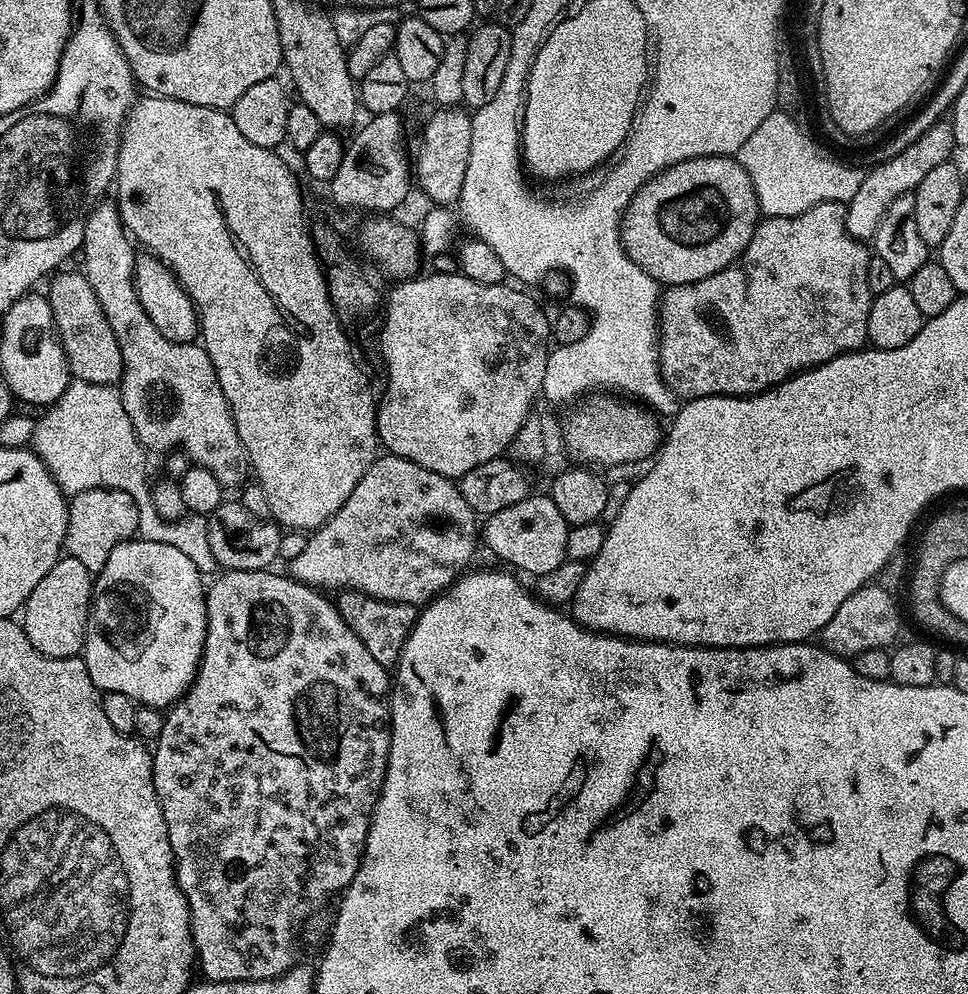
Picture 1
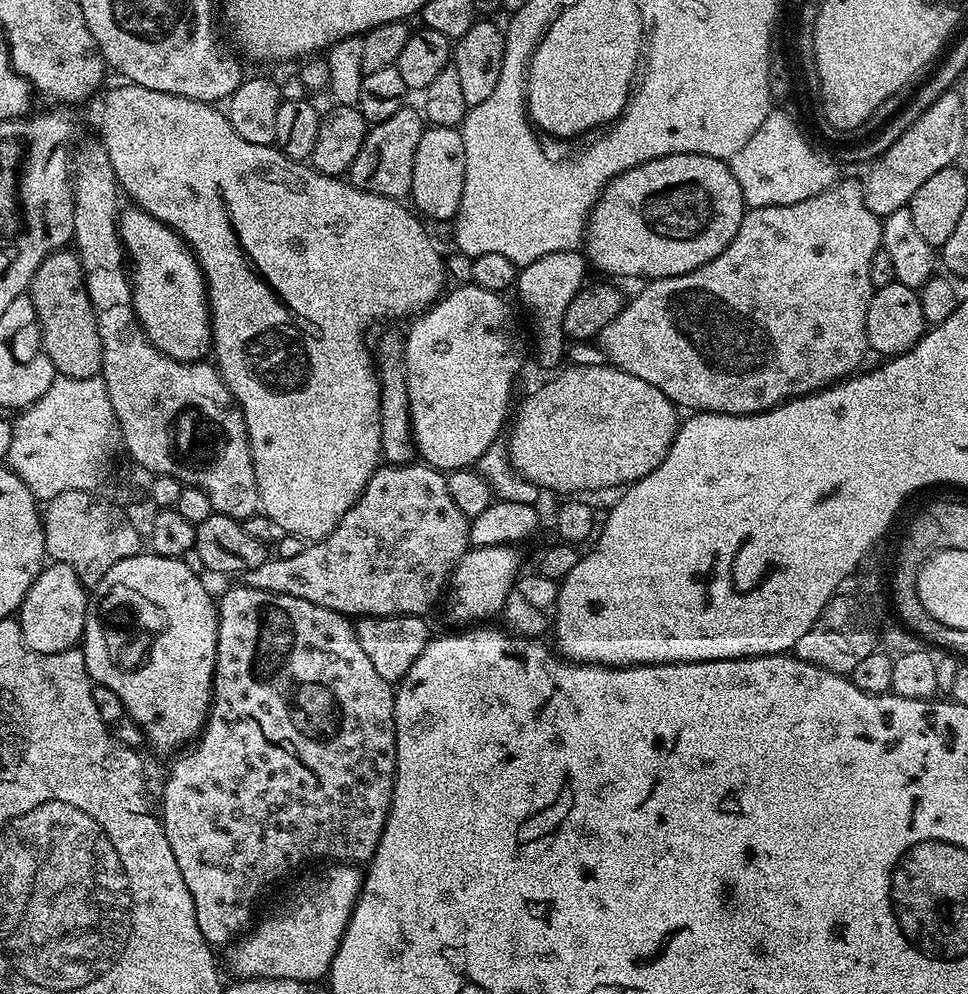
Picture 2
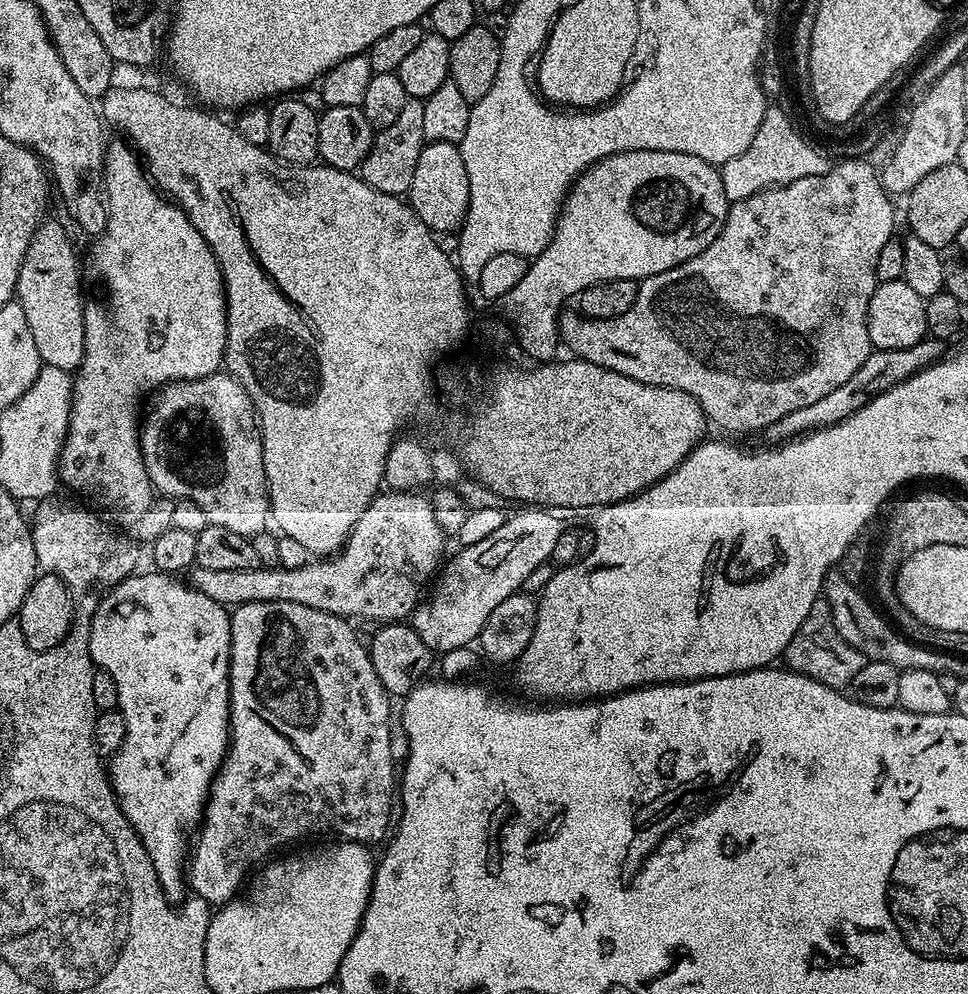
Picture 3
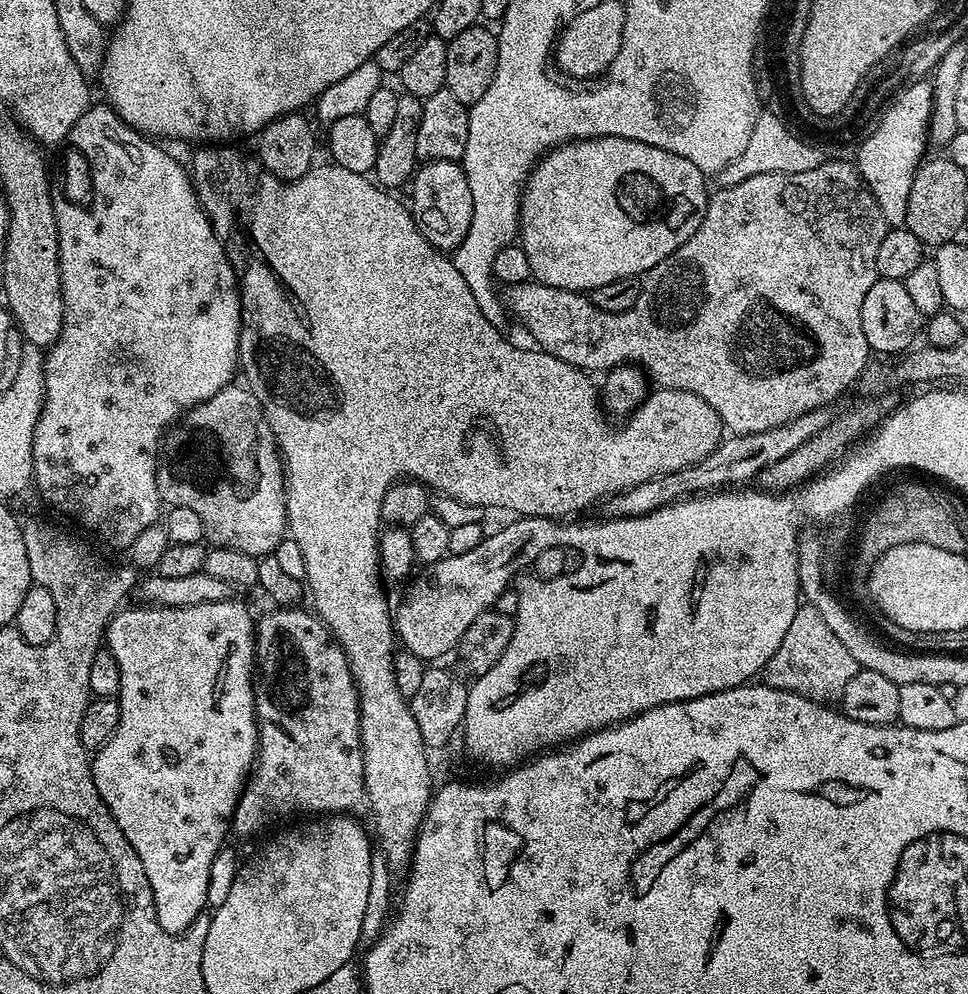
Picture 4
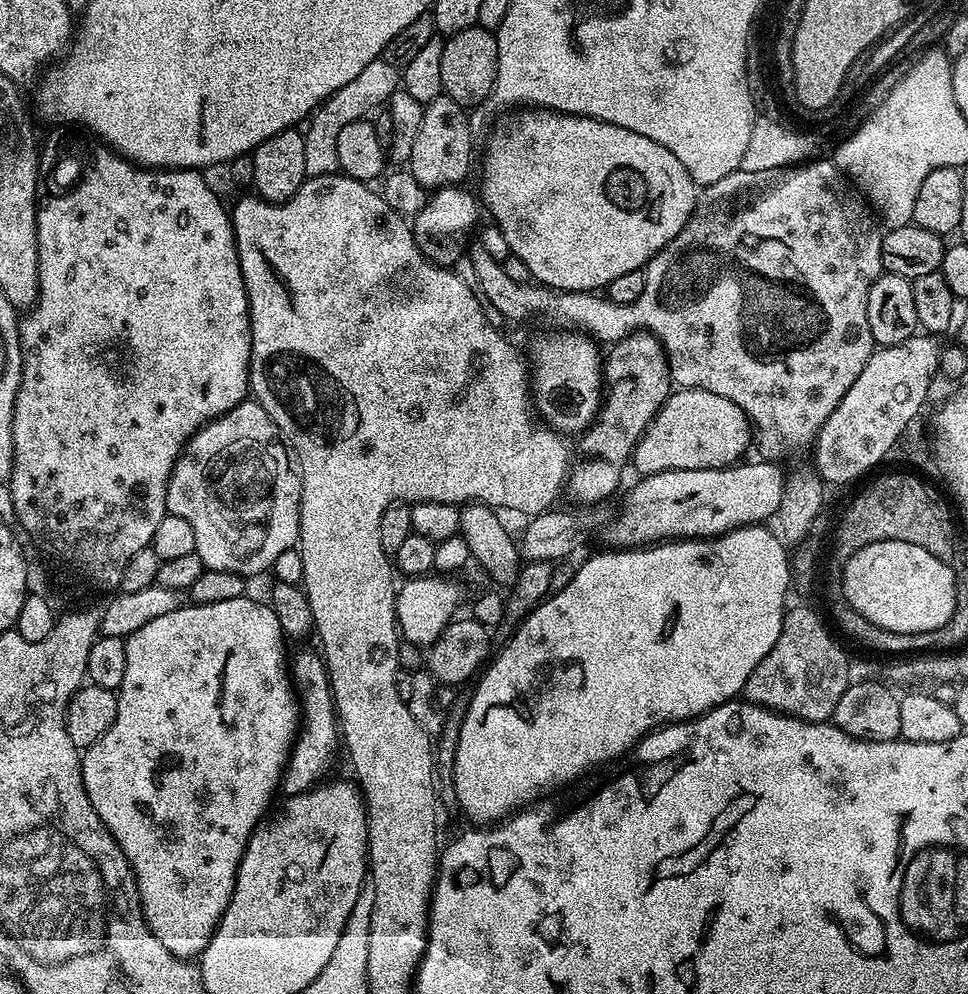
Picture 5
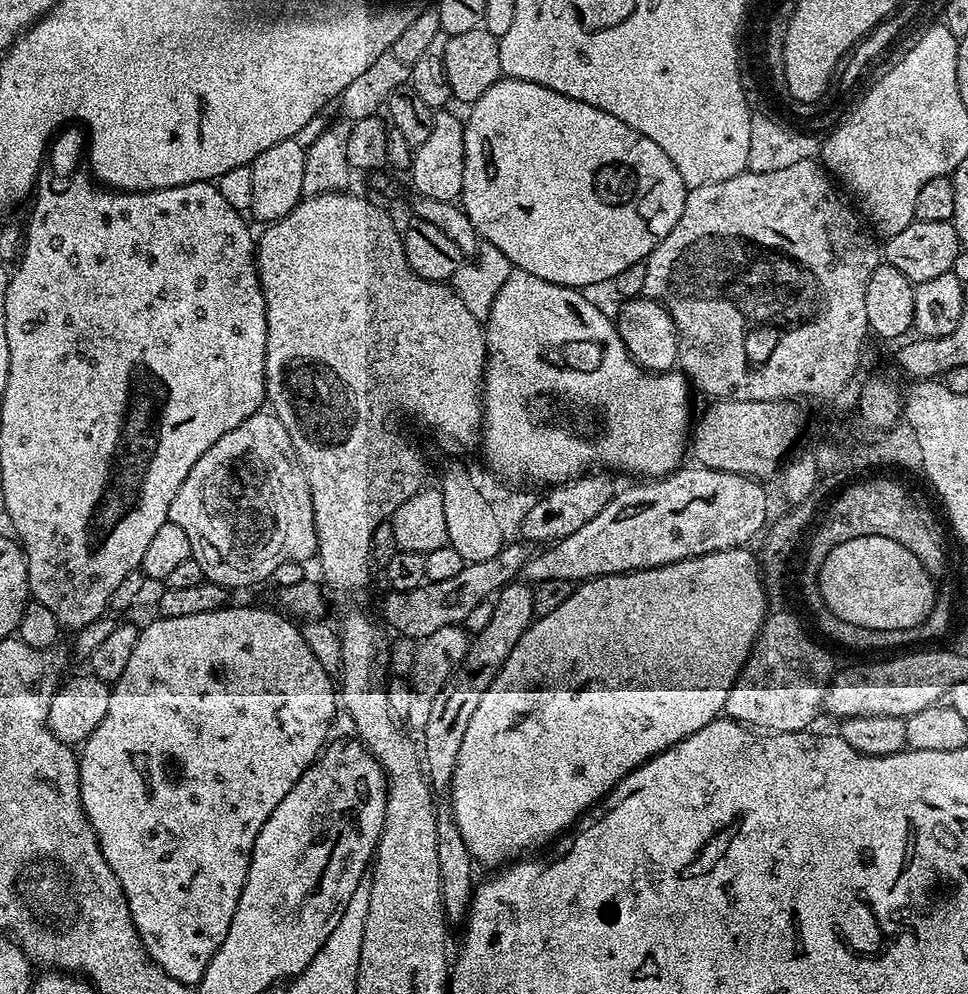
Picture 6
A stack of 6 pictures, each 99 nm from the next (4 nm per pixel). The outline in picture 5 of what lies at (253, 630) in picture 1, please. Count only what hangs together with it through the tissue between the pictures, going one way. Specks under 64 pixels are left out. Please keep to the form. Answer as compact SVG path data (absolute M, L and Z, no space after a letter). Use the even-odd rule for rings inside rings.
M304 648L301 652L291 653L290 675L293 689L298 693L300 705L300 727L292 753L284 765L282 788L288 796L296 796L316 787L329 775L332 763L336 760L336 751L342 748L342 733L336 714L336 703L332 700L332 686L328 681L328 667L324 665L323 655L319 651L311 652Z

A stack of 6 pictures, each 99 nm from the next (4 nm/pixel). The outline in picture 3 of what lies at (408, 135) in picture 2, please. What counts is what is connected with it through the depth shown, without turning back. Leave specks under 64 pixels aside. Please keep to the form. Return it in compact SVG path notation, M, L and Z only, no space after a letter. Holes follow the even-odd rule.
M408 98L398 118L373 135L370 150L358 169L360 179L374 186L374 190L382 190L382 194L398 197L407 194L414 182L414 166L418 166L418 154L422 154L426 143L422 130L423 118L424 102Z

